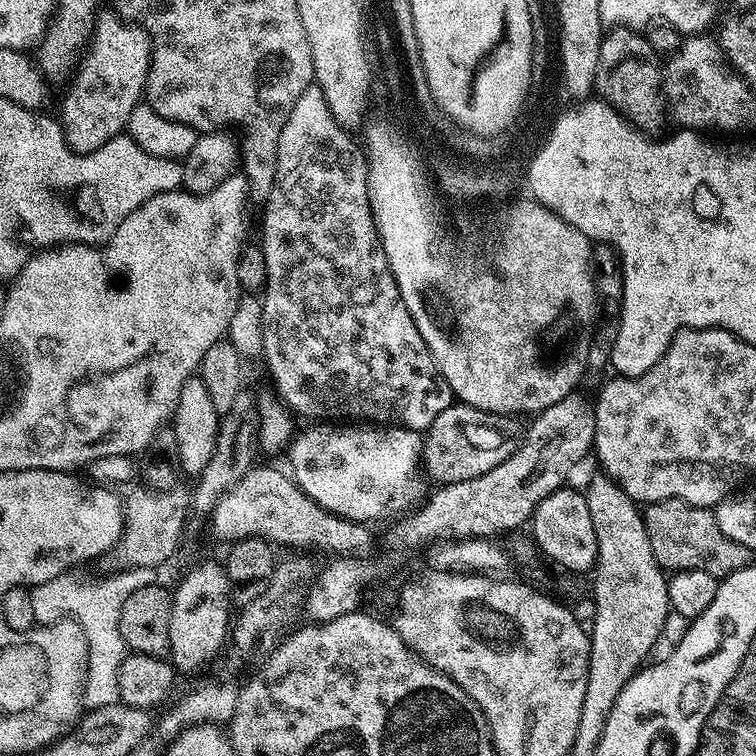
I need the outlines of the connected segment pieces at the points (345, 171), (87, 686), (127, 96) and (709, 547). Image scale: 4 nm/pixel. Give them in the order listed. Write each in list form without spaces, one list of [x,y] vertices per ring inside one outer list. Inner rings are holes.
[[[314,82],[306,86],[306,90],[302,90],[302,95],[298,97],[298,102],[292,104],[290,110],[290,118],[286,118],[286,126],[282,126],[282,134],[278,134],[278,170],[276,171],[276,181],[274,182],[274,190],[268,193],[266,197],[268,205],[264,208],[264,241],[262,247],[264,257],[266,258],[266,278],[267,283],[264,284],[262,299],[264,305],[260,308],[260,328],[264,333],[261,334],[260,340],[264,343],[264,360],[268,363],[268,372],[272,375],[272,380],[276,383],[276,393],[285,405],[297,417],[300,416],[316,416],[312,418],[344,418],[340,416],[349,416],[352,422],[371,422],[376,426],[395,426],[397,428],[409,428],[412,432],[423,433],[434,422],[434,418],[438,418],[438,414],[442,414],[442,410],[446,410],[454,402],[454,397],[450,386],[446,382],[444,375],[438,370],[438,366],[434,362],[434,358],[430,354],[430,350],[426,346],[426,342],[422,338],[422,334],[418,334],[418,326],[414,326],[414,318],[410,318],[410,310],[406,310],[406,302],[402,302],[400,291],[398,290],[398,282],[394,278],[394,274],[390,270],[390,262],[386,262],[386,254],[380,245],[380,235],[376,232],[376,223],[372,217],[372,207],[370,206],[370,194],[368,193],[368,164],[365,156],[365,150],[358,145],[356,140],[348,136],[347,130],[343,128],[334,118],[334,114],[330,114],[330,106],[326,106],[326,94],[322,94],[322,90]]]
[[[125,568],[117,571],[117,573],[117,576],[112,576],[109,580],[96,580],[93,584],[87,584],[84,580],[71,580],[68,576],[56,576],[53,580],[48,580],[45,584],[40,584],[37,588],[33,587],[31,589],[34,598],[34,614],[40,624],[50,624],[58,620],[71,618],[80,625],[80,629],[86,634],[88,677],[84,683],[84,703],[89,709],[120,703],[118,670],[126,655],[124,639],[120,633],[122,602],[126,602],[126,598],[130,598],[130,594],[134,594],[134,590],[139,590],[142,586],[150,586],[157,583],[158,580],[158,576],[156,576],[158,572],[155,568]]]
[[[115,14],[96,17],[91,41],[71,77],[72,85],[58,113],[64,142],[71,152],[79,156],[90,154],[127,129],[130,114],[141,103],[151,60],[152,41],[143,28]]]
[[[660,500],[643,509],[646,534],[650,534],[650,550],[665,570],[706,570],[723,578],[753,563],[754,553],[742,542],[734,542],[722,534],[712,508],[695,508],[681,500]]]

